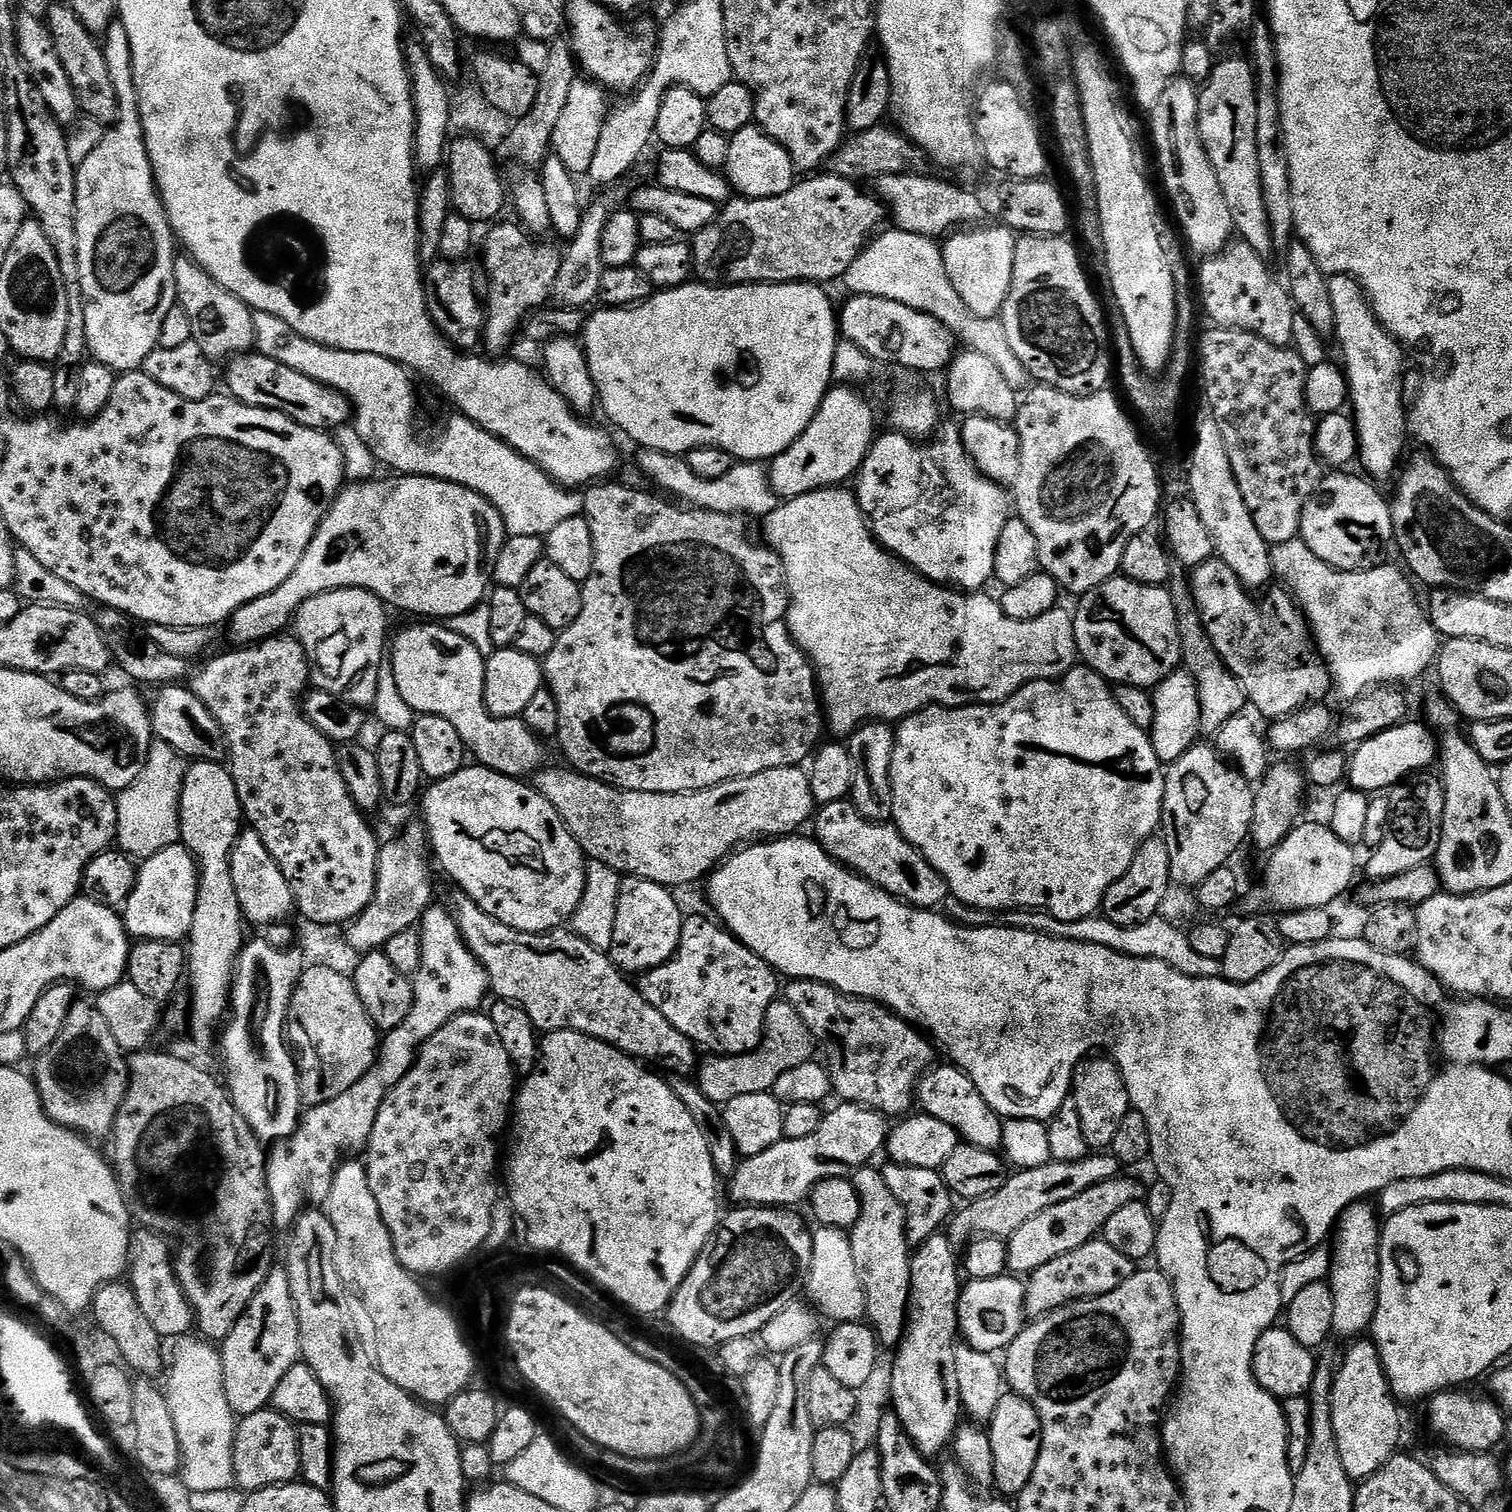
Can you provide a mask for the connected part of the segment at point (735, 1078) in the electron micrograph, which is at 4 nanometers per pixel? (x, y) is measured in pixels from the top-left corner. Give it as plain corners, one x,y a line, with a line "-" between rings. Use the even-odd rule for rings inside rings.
777,998
766,1010
764,1037
759,1046
741,1056
712,1056
705,1064
703,1061
698,1068
698,1087
705,1098
717,1106
723,1106
734,1098
742,1098
742,1094
771,1092
774,1082
778,1082
778,1074
786,1074
786,1070
802,1066
802,1062
813,1059
813,1056
814,1041
806,1022
802,1022
794,1006

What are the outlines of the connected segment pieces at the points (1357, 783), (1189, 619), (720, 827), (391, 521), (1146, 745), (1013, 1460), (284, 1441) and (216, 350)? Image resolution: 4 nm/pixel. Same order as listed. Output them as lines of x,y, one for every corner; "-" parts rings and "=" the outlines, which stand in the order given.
1412,723
1399,724
1397,728
1391,728
1378,733
1377,736
1371,736
1363,744
1359,745
1353,751
1356,753
1351,753
1350,756
1348,775
1346,777
1347,783
1360,792
1380,794
1388,790
1384,788
1395,789
1401,782
1428,770
1423,770
1423,768
1428,768
1431,764
1433,767
1438,760
1437,737
1430,731
1427,723
=
1178,574
1170,580
1172,601
1176,607
1176,621
1180,635
1180,654
1183,667
1196,679
1198,698
1200,699
1200,731
1208,738
1215,737
1216,731
1234,714
1245,711
1246,697
1244,688
1234,678
1234,674
1222,662
1218,650
1210,642
1206,634
1200,614
1196,610
1196,603
1192,597
1192,590
1187,579
=
541,767
535,773
534,787
558,810
562,822
578,842
588,860
597,860
610,866
621,877
636,876
663,884
669,890
677,890
683,884
692,884
720,867
733,852
753,842
763,842
781,836
799,833
804,823
811,821
817,802
810,794
808,773
803,767
762,770
762,774
750,774
727,780
697,792
635,792
615,788
602,780
584,776
571,767
=
389,475
389,480
364,480
341,488
327,514
322,518
302,562
270,594
262,594
250,605
252,616
237,614
231,617
232,636
240,646
258,644
272,636
279,636
293,623
300,605
311,596
333,592
336,588
364,588
373,592
385,605
413,612
416,618
451,618
468,612
486,596
486,560
484,544
492,554
500,551
506,539
504,523
496,508
474,490
433,476
=
1087,666
1069,667
1061,680
1035,680
1029,684
1023,684
1013,696
1008,697
1007,700
1000,701
998,704
966,704
963,708
929,706
904,717
903,720
899,721
898,727
894,732
892,754
888,758
888,773
890,774
890,790
892,791
890,797
891,823
895,824
900,833
924,855
928,865
934,870
938,870
940,877
948,883
949,893
953,897
956,896
955,899
959,903
970,908
984,908
987,912
1002,912
1009,908
1035,908
1042,912
1048,912
1059,920
1078,920
1085,919
1088,916
1095,917
1100,912
1100,904
1104,900
1106,890
1110,890
1110,886
1114,886
1114,882
1118,882
1118,878
1122,878
1122,874
1126,874
1130,862
1134,862
1134,854
1138,850
1138,846
1142,846
1142,842
1149,840
1157,829
1161,827
1164,814
1164,778
1166,768
1165,765
1160,763
1158,754
1154,754
1151,735
1145,729
1134,726
1134,722
1130,722
1130,718
1126,718
1126,714
1122,714
1122,710
1118,710
1118,702
1114,702
1109,681
=
1015,1394
1001,1396
986,1431
994,1456
994,1488
1001,1497
1016,1498
1034,1474
1034,1462
1040,1453
1040,1419
1029,1400
=
271,1406
245,1416
237,1423
232,1449
235,1487
244,1488
245,1493
257,1492
279,1484
291,1484
300,1476
297,1425
=
187,254
177,255
174,262
174,282
176,283
176,303
186,310
190,318
194,334
192,339
202,346
202,354
206,354
213,362
224,362
242,352
253,351
256,343
254,334
254,310
238,294
226,290
222,282
218,282

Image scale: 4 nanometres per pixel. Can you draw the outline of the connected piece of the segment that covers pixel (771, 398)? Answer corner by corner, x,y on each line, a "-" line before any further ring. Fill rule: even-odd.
685,282
676,288
653,291
652,295
630,308
601,307
600,312
585,319
582,345
590,378
596,387
599,407
604,407
608,420
621,428
640,448
653,448
659,452
686,454
691,448
720,448
740,462
768,462
784,452
804,432
812,420
825,393
833,383
832,363
838,343
838,322
834,304
828,301
821,285
816,282
785,282
783,284
729,284
717,286
703,282

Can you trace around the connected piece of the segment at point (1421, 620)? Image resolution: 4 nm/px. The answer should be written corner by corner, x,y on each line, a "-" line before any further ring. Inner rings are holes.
1299,537
1275,544
1270,551
1273,573
1286,582
1291,595
1303,610
1315,647
1332,676
1333,687
1344,699
1354,702
1372,687
1410,682
1420,677
1431,664
1433,667
1439,655
1440,635
1425,605
1416,598
1408,582
1409,577
1402,568
1400,570
1389,562
1370,570
1340,571
1322,562

